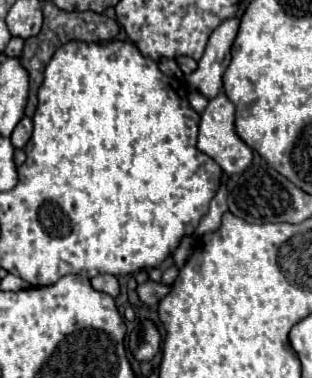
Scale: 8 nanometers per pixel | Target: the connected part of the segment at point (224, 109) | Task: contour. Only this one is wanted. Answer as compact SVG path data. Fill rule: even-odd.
M219 93L215 99L209 101L207 109L201 115L199 121L199 141L197 141L199 151L209 155L219 163L219 167L227 173L243 173L252 163L253 151L243 143L243 139L235 133L235 105L227 99L225 93Z

